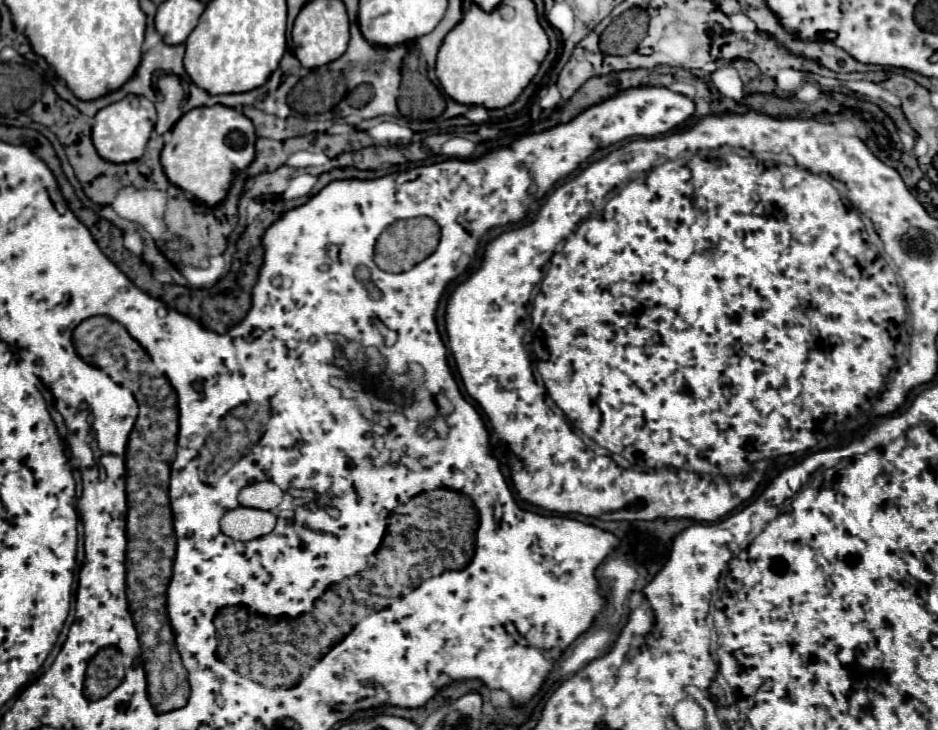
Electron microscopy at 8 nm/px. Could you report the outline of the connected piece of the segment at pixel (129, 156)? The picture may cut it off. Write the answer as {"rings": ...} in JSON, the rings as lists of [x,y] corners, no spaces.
{"rings":[[[127,95],[117,103],[111,103],[107,107],[103,107],[97,115],[95,115],[95,123],[93,123],[93,145],[99,151],[99,155],[107,161],[113,163],[127,163],[127,161],[135,161],[145,153],[149,135],[153,131],[153,125],[157,121],[157,111],[155,105],[139,95]]]}

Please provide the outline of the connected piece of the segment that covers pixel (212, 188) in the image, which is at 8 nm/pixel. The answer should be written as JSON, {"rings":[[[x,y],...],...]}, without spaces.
{"rings":[[[213,105],[213,107],[195,107],[191,111],[187,111],[171,129],[171,141],[165,143],[163,151],[161,151],[161,165],[165,169],[165,175],[169,177],[169,181],[177,187],[181,187],[183,191],[191,191],[195,199],[199,199],[201,203],[213,207],[219,201],[225,199],[227,189],[231,179],[245,169],[255,157],[255,129],[253,123],[237,109],[225,107],[225,105]]]}

